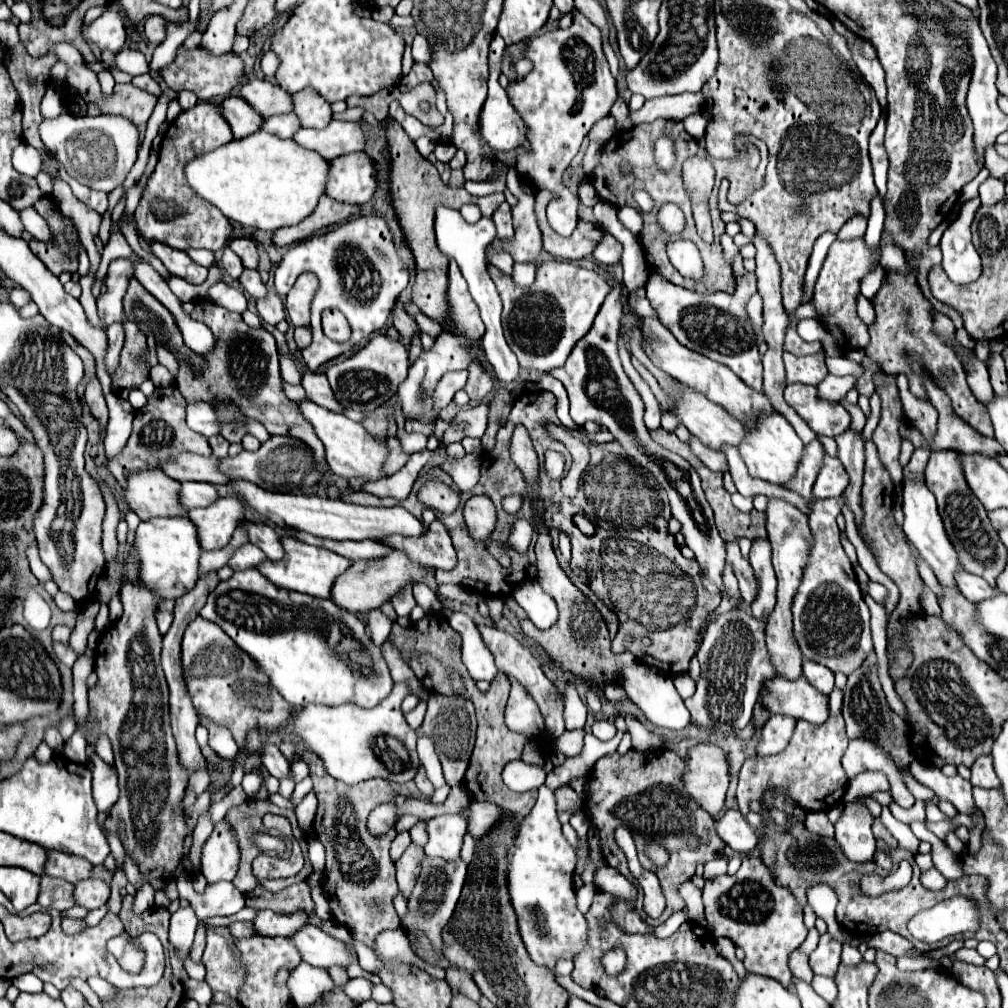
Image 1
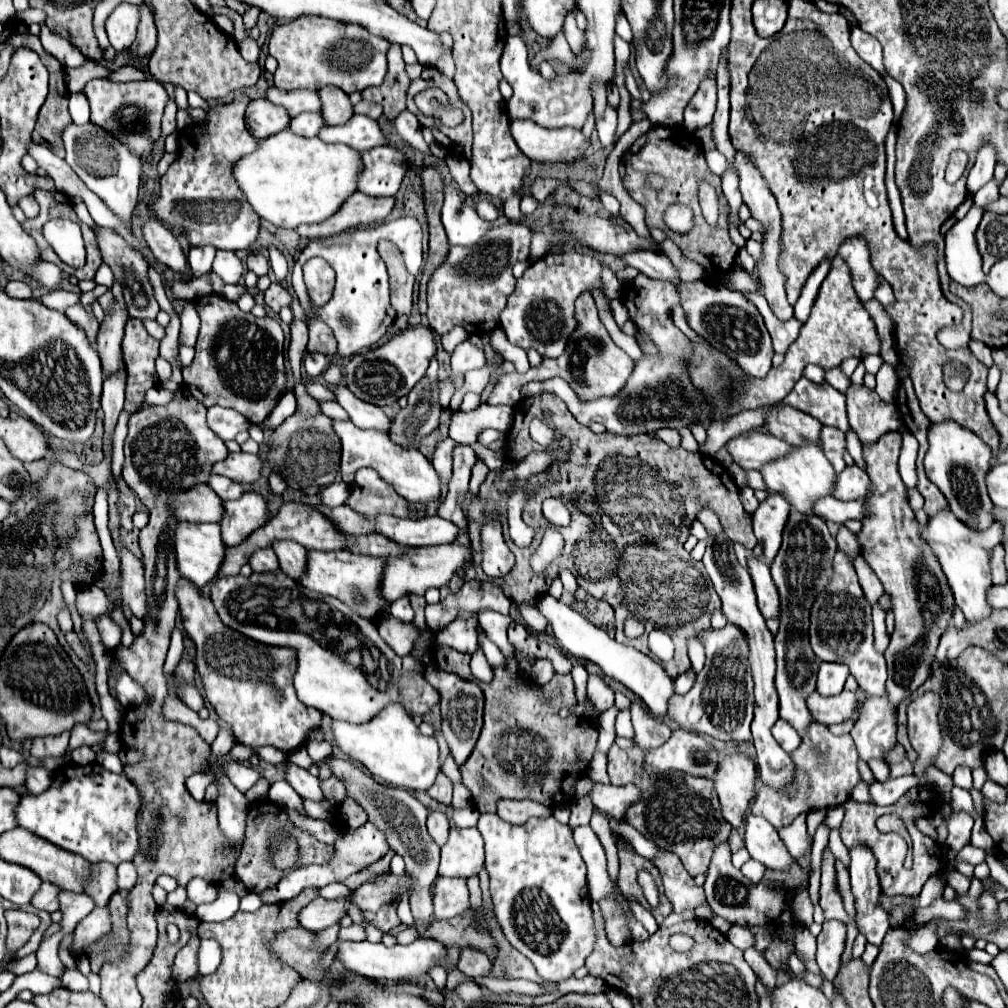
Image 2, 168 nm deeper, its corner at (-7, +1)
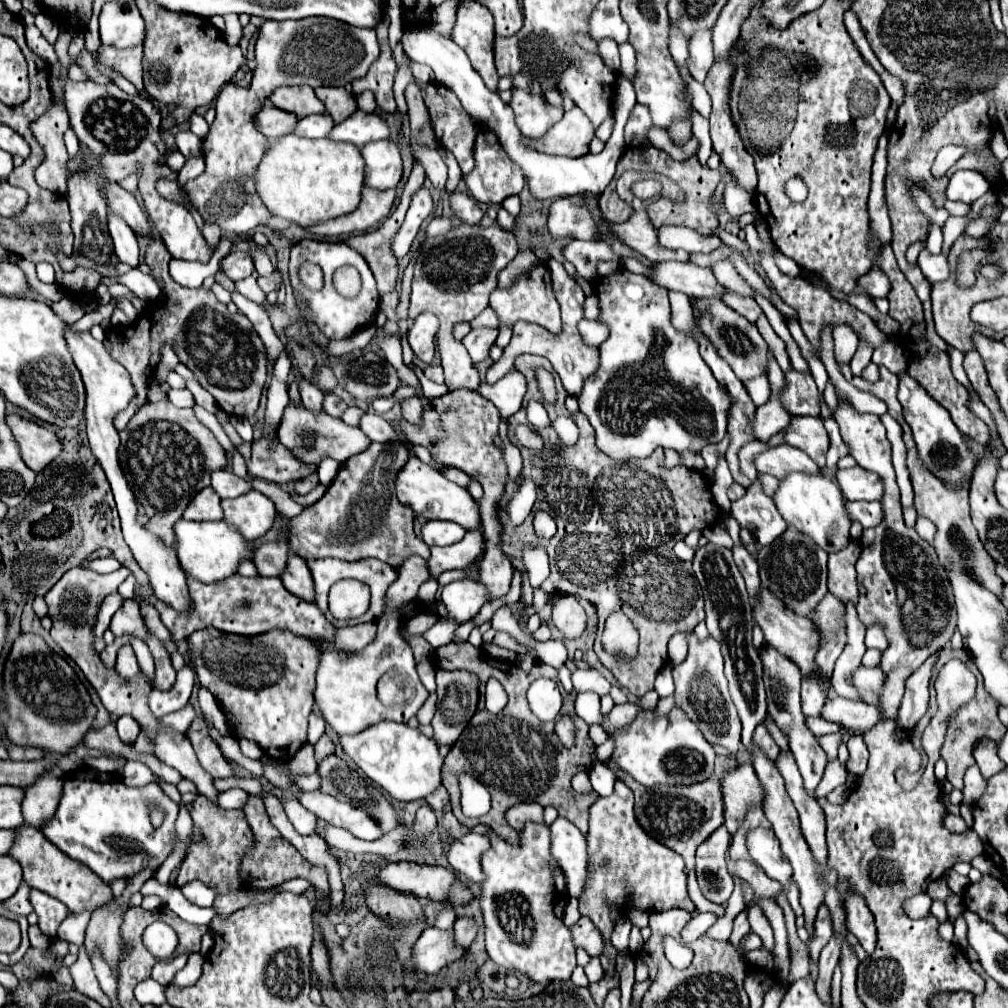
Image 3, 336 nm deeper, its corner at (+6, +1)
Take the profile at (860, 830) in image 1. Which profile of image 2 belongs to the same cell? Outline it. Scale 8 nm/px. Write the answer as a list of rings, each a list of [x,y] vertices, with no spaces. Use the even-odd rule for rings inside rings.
[[[857,844],[849,848],[849,874],[851,874],[851,890],[855,896],[857,910],[857,928],[867,938],[867,942],[881,946],[883,936],[891,928],[887,912],[879,908],[879,878],[877,878],[877,860],[873,852],[865,844]]]

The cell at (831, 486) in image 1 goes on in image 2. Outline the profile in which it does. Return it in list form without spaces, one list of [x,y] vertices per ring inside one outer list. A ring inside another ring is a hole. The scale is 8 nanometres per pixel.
[[[845,466],[845,470],[837,476],[833,486],[833,496],[839,500],[859,500],[865,498],[871,490],[871,482],[865,470],[859,466]]]

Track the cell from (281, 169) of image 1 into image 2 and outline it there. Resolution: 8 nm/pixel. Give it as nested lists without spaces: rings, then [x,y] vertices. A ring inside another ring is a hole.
[[[285,128],[259,140],[257,150],[239,158],[231,170],[245,200],[261,220],[279,228],[297,228],[299,224],[327,220],[355,192],[361,154],[343,144],[325,144],[319,138],[295,136]]]

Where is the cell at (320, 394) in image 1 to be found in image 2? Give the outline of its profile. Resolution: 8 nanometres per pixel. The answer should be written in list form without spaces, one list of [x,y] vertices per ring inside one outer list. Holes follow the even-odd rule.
[[[337,384],[337,386],[331,386],[333,394],[335,394],[335,400],[347,410],[349,418],[361,426],[361,428],[375,428],[375,430],[383,430],[383,432],[389,432],[389,418],[385,416],[385,412],[379,408],[379,406],[373,406],[373,404],[365,404],[363,400],[359,400],[355,394],[351,394],[345,384]]]

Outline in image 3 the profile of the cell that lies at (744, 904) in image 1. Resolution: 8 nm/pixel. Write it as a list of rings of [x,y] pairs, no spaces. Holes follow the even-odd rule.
[[[720,826],[696,850],[698,884],[704,898],[708,898],[714,904],[728,902],[732,894],[732,876],[728,874],[728,868],[726,868],[728,836],[730,834],[726,826]]]

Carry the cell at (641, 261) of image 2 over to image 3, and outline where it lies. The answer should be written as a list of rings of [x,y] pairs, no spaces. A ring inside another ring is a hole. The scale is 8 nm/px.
[[[666,262],[654,264],[656,276],[652,278],[666,290],[678,290],[694,298],[722,296],[724,286],[716,280],[712,268],[700,268],[690,262]]]

